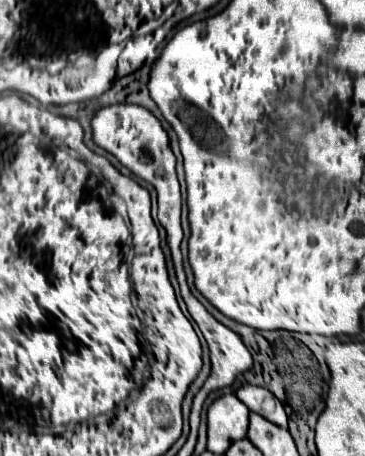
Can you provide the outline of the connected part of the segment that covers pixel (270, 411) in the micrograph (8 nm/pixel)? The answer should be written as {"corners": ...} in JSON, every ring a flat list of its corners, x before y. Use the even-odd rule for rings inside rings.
{"corners":[[243,384,235,394,249,406,251,412,263,414,265,418,269,418,269,422,275,422,277,426,287,428,285,408,267,388,253,386,253,384]]}

